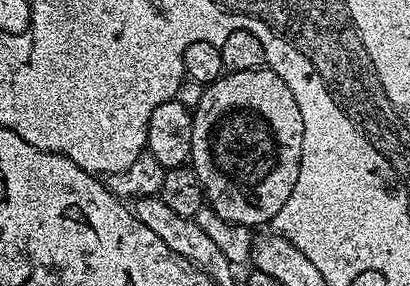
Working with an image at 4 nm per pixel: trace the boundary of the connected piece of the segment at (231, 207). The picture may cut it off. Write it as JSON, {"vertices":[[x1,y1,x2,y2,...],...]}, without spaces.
{"vertices":[[267,68,225,73,216,82,205,85,202,100,194,108,192,122,190,166,204,190,207,205,231,226,267,227,272,218,282,212,286,200,290,200,290,192,294,192,294,184,298,184,304,125,292,88]]}

